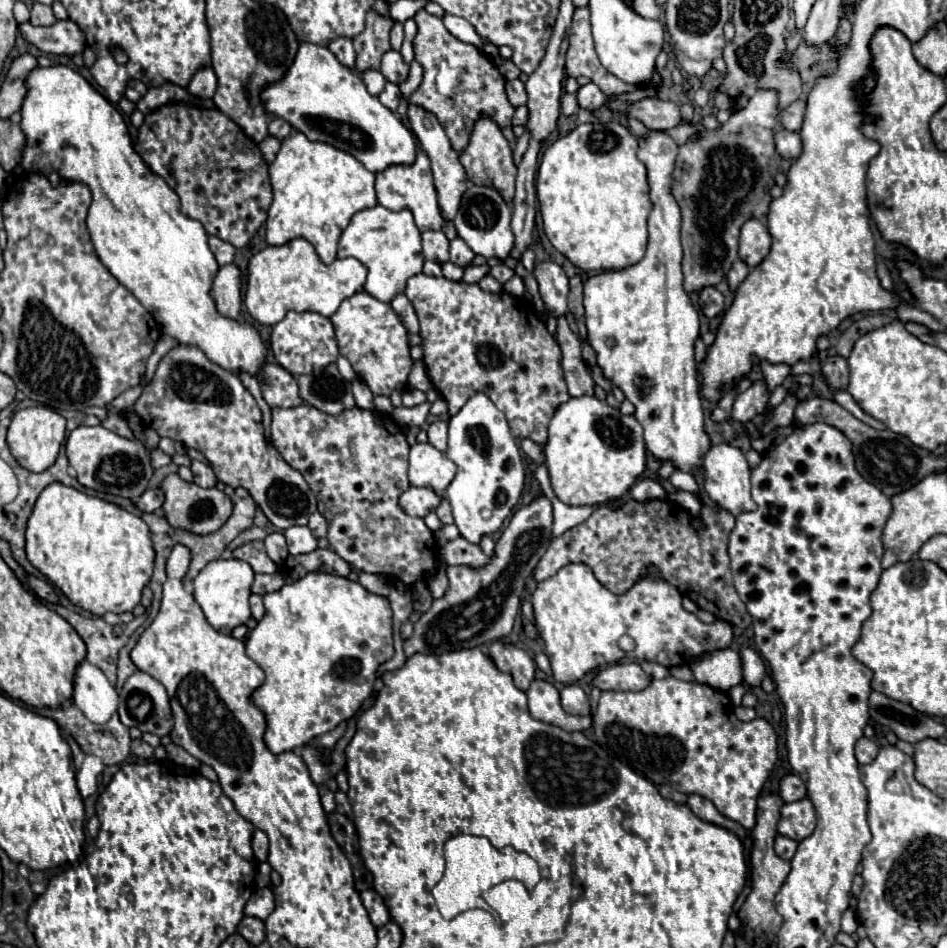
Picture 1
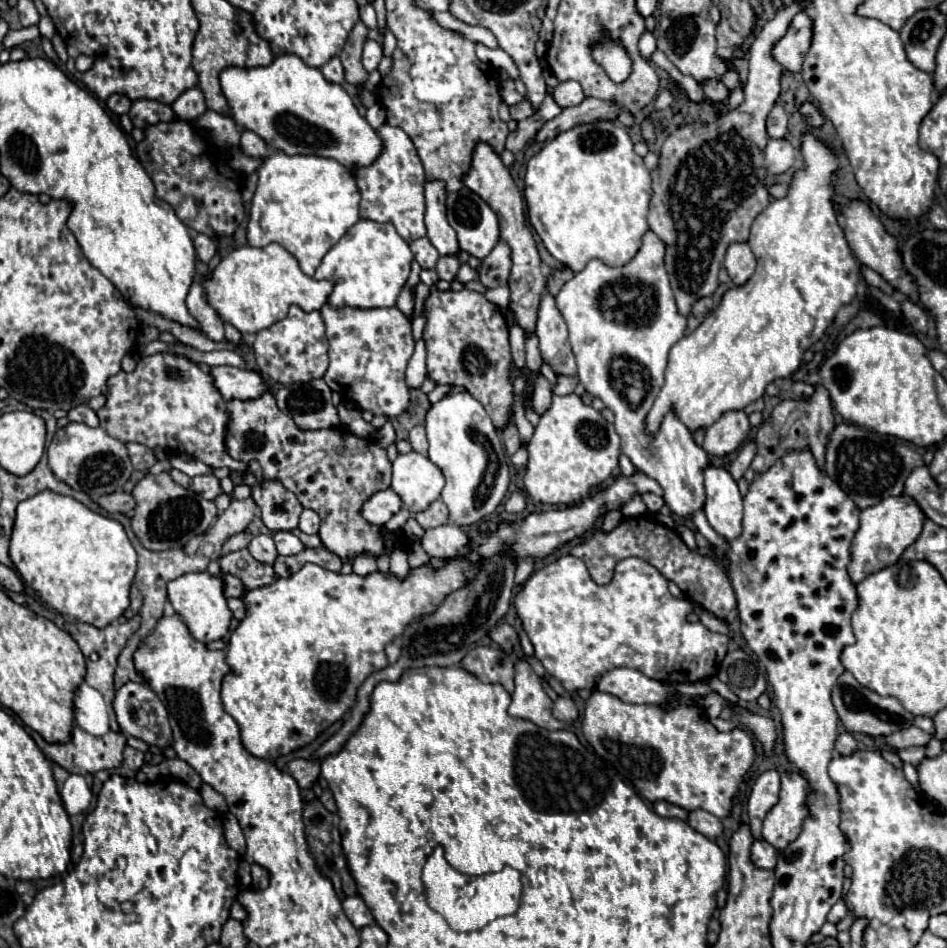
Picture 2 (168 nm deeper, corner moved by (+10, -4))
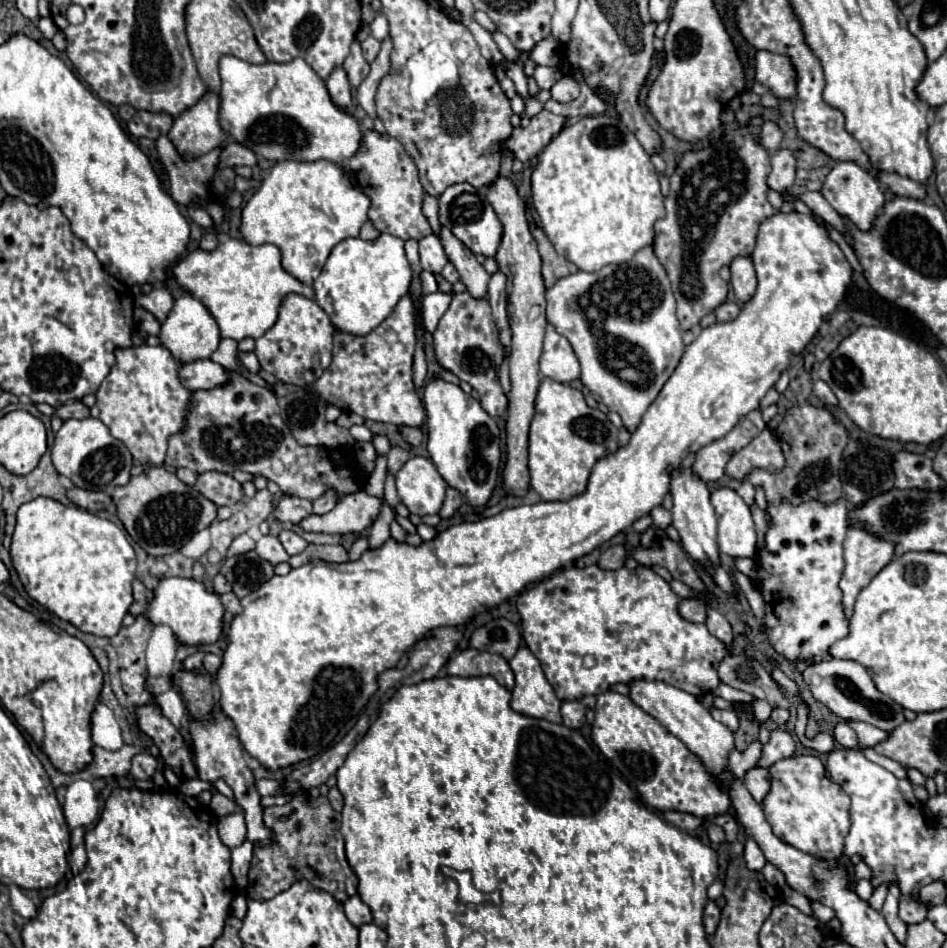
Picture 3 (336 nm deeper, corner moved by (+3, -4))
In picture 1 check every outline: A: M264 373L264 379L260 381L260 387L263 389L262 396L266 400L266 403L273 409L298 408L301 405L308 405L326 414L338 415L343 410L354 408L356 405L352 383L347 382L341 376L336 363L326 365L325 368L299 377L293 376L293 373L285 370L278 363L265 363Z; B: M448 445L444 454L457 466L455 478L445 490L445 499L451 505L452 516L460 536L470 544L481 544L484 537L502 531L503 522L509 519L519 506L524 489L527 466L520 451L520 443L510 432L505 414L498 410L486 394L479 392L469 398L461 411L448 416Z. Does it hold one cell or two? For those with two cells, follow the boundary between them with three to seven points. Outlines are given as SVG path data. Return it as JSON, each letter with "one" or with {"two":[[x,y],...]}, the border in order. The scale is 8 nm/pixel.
{"A":{"two":[[296,377],[300,397],[306,404]]},"B":"one"}

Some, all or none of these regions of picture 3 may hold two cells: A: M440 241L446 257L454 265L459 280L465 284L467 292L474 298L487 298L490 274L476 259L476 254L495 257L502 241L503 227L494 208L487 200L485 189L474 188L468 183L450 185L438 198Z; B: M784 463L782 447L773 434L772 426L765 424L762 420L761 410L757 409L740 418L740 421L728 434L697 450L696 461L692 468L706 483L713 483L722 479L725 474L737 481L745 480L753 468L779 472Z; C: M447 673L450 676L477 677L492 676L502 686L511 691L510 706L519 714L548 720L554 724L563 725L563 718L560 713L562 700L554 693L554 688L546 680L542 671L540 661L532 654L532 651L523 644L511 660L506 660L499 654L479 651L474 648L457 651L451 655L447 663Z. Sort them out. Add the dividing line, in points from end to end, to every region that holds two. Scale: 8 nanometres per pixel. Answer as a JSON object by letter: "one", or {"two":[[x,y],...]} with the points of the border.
{"A":{"two":[[441,225],[446,225],[475,255]]},"B":{"two":[[767,425],[729,458],[724,469],[725,473]]},"C":{"two":[[509,661],[509,667],[514,676],[512,690]]}}

